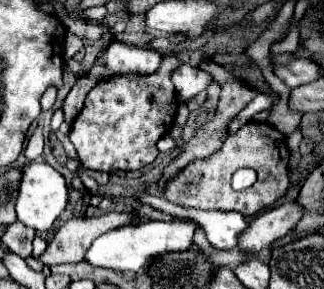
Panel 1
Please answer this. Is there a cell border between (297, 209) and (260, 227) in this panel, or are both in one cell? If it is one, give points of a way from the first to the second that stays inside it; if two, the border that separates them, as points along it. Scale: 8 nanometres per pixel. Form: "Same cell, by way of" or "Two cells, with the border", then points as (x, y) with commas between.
Same cell, by way of (279, 226), (266, 231)

